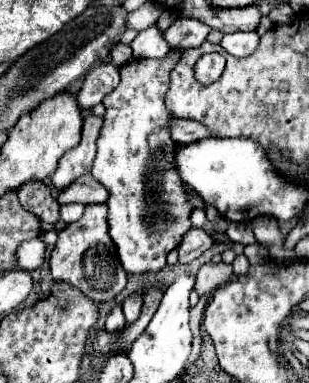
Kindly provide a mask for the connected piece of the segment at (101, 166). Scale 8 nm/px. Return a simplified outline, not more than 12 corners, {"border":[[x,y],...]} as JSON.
{"border":[[181,49],[129,61],[91,175],[139,279],[191,229],[165,107]]}

